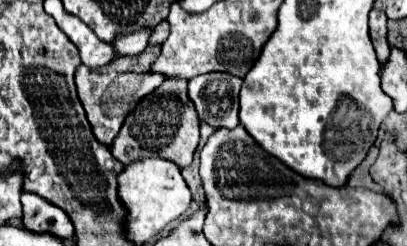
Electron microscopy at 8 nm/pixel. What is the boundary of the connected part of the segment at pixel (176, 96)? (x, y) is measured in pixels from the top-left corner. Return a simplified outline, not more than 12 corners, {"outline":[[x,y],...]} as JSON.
{"outline":[[166,79],[126,117],[112,155],[186,167],[200,121],[184,79]]}

